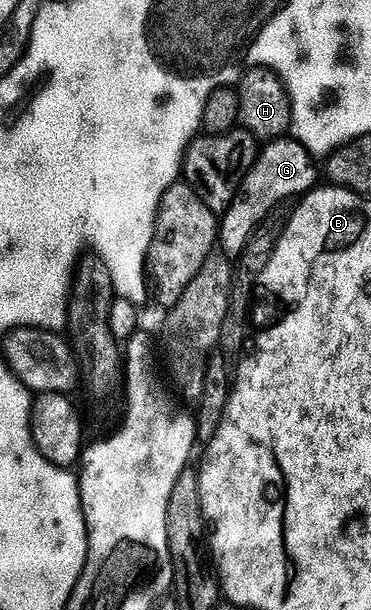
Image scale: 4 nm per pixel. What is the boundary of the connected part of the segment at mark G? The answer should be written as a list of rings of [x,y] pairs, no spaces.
[[[295,138],[267,141],[259,149],[254,166],[246,174],[243,184],[228,209],[219,217],[220,235],[218,244],[229,257],[236,255],[252,240],[260,223],[279,206],[283,200],[295,201],[317,187],[318,164],[311,152]]]

